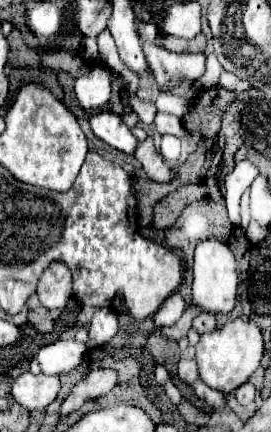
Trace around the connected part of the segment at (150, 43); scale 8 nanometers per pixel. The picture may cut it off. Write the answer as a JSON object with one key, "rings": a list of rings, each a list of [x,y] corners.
{"rings":[[[136,18],[136,32],[142,40],[142,50],[146,54],[146,60],[150,62],[150,68],[156,76],[158,88],[168,90],[170,82],[178,78],[196,80],[206,72],[206,56],[204,54],[174,54],[162,46],[156,44],[158,28],[154,24],[142,22]]]}

